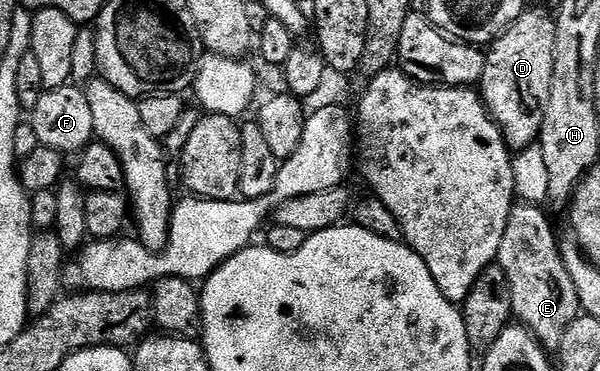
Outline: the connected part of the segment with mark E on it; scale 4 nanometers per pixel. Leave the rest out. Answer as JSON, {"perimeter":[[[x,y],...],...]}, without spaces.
{"perimeter":[[[514,205],[507,228],[503,228],[503,242],[499,244],[496,265],[507,276],[511,288],[513,318],[525,326],[546,351],[553,352],[561,342],[563,332],[567,332],[570,324],[582,313],[582,308],[561,260],[559,240],[543,211],[541,206]]]}

